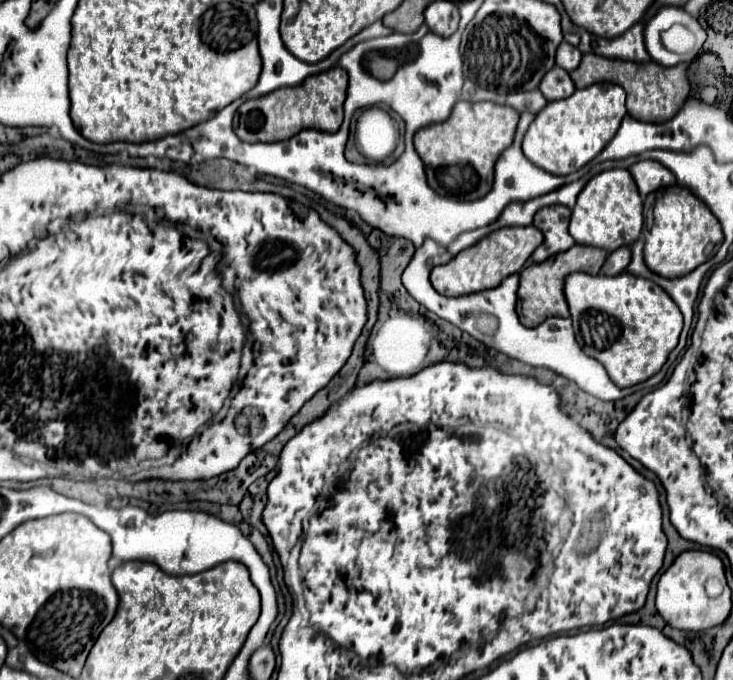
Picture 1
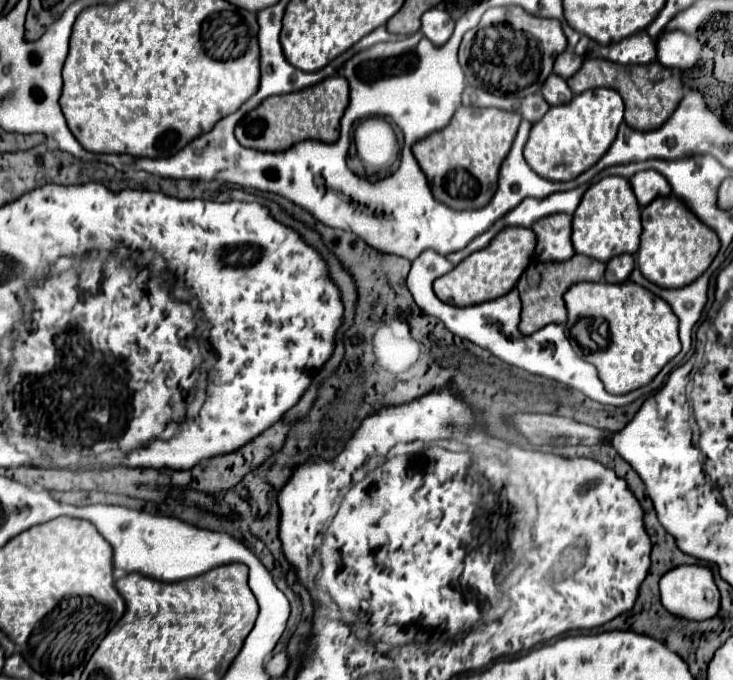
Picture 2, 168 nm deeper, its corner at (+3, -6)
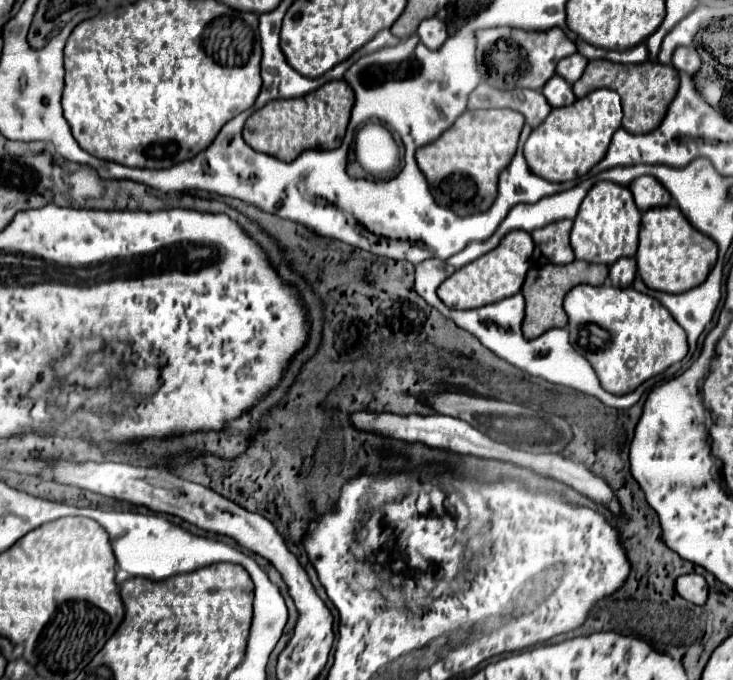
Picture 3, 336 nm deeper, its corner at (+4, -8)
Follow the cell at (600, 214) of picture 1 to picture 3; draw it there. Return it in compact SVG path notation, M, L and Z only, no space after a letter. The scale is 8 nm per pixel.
M597 182L587 192L573 222L575 224L571 230L571 248L577 260L611 266L613 262L617 262L617 258L635 256L641 212L633 202L633 194L625 186L615 182Z

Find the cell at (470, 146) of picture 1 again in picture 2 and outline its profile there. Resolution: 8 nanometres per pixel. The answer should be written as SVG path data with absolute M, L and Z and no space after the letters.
M460 106L446 128L416 142L412 150L430 182L434 198L452 210L484 208L496 192L500 164L510 152L520 120L522 116L516 112L500 108Z

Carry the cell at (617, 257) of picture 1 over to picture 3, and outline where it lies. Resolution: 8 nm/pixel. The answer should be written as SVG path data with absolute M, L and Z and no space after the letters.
M619 258L613 266L609 266L609 280L617 288L627 288L633 284L635 272L635 258Z

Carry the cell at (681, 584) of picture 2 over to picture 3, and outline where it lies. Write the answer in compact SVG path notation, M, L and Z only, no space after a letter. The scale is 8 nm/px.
M685 574L681 578L677 578L675 582L675 592L685 598L691 604L705 604L709 598L709 586L705 582L703 576L699 574Z

